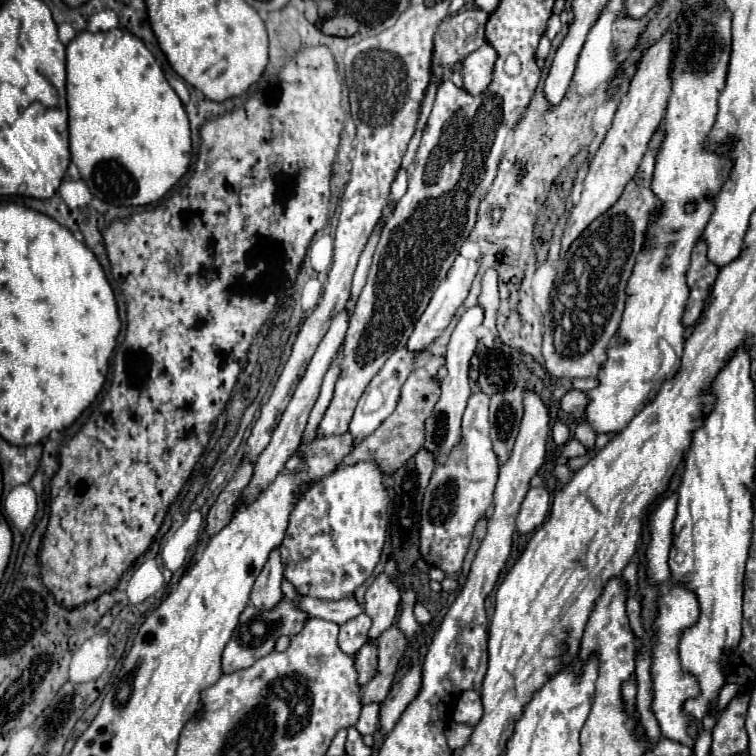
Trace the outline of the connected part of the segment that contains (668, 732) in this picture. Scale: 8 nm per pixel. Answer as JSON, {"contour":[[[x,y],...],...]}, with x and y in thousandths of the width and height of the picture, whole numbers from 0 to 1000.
{"contour":[[[902,771],[886,774],[881,787],[873,787],[870,792],[870,813],[862,824],[865,835],[865,853],[862,853],[862,943],[870,954],[870,962],[876,967],[876,975],[889,978],[894,983],[902,983],[907,988],[918,988],[921,978],[910,970],[910,962],[918,956],[918,948],[905,940],[905,927],[918,925],[926,919],[923,898],[907,888],[902,888],[899,880],[899,866],[897,866],[897,848],[905,837],[905,832],[915,829],[923,821],[926,813],[926,800],[921,787],[907,779]]]}

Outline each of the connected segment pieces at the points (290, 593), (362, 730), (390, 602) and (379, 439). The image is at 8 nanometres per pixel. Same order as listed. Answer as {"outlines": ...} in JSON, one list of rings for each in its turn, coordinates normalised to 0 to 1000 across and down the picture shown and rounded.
{"outlines":[[[[376,766],[373,769],[373,784],[376,784],[376,792],[360,808],[344,808],[336,800],[328,800],[320,808],[320,813],[315,819],[315,829],[310,832],[310,840],[304,843],[304,848],[299,851],[299,858],[294,864],[294,888],[296,890],[310,890],[315,885],[331,882],[336,874],[341,874],[344,869],[354,866],[362,858],[362,848],[370,840],[389,843],[389,840],[394,840],[399,835],[399,829],[402,829],[407,816],[405,816],[405,811],[399,811],[389,800],[389,795],[397,790],[394,782]]],[[[487,930],[479,935],[476,951],[471,956],[476,972],[495,972],[500,967],[500,940],[503,940],[500,930]]],[[[500,761],[481,790],[481,811],[492,819],[487,848],[497,848],[524,819],[529,779],[513,761]]],[[[569,472],[563,480],[553,483],[542,493],[537,507],[532,509],[529,528],[526,528],[526,536],[524,536],[521,546],[511,557],[505,557],[505,562],[489,578],[484,578],[474,589],[468,589],[463,602],[458,602],[458,607],[452,607],[452,612],[447,618],[495,607],[495,612],[500,612],[500,618],[505,618],[505,626],[511,631],[516,631],[516,628],[521,628],[521,623],[526,618],[537,615],[540,607],[545,607],[558,594],[561,557],[569,552],[569,546],[571,546],[571,541],[574,541],[574,536],[577,536],[577,530],[582,525],[582,509],[577,504],[577,493],[587,480],[590,480],[587,472]]]]}

